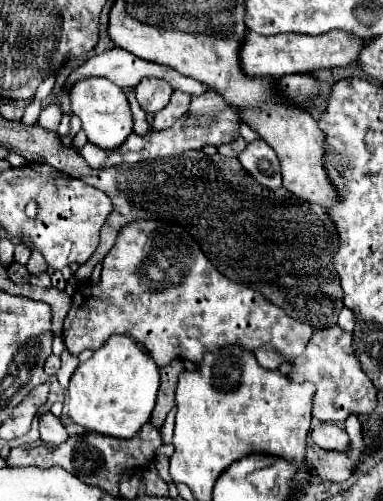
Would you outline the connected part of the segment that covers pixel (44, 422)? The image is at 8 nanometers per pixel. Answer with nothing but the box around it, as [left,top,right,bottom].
[39,413,69,445]

